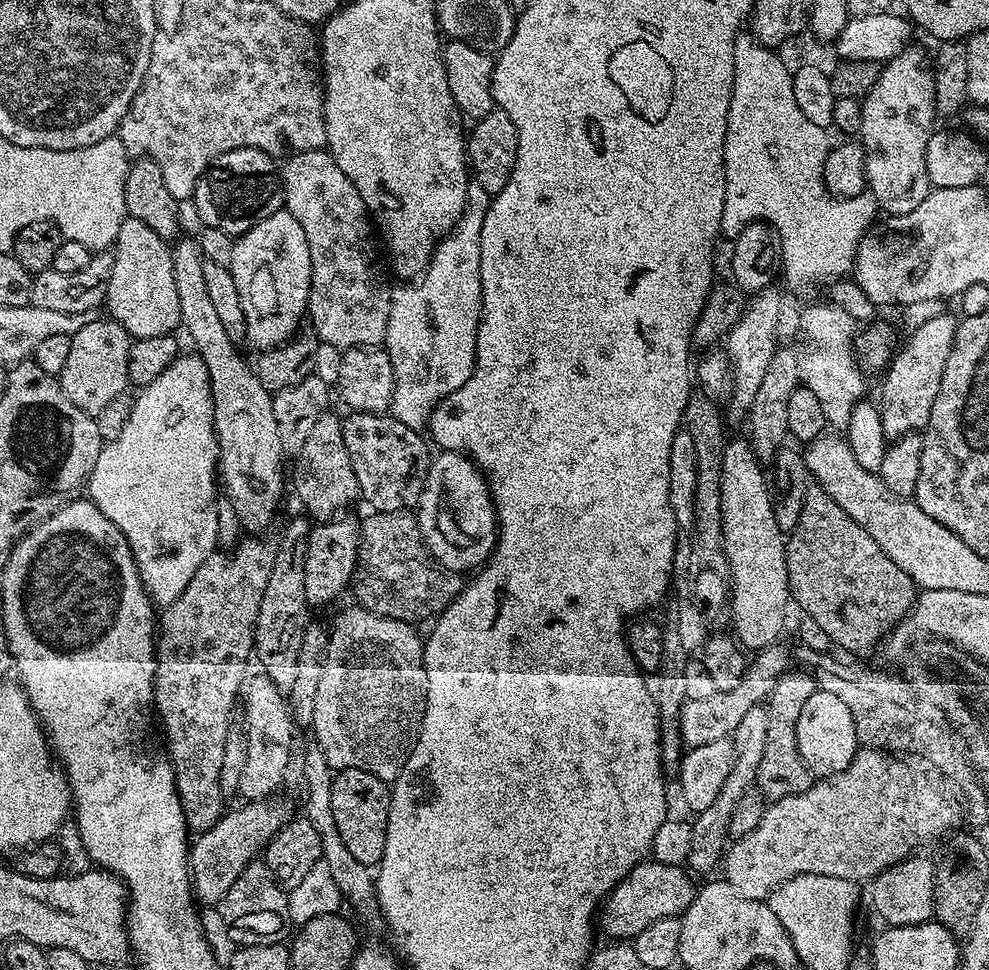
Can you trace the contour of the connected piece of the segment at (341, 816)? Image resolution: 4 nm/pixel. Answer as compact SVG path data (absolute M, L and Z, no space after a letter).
M342 768L333 775L330 807L334 814L334 826L338 826L342 840L349 847L350 854L358 858L358 862L376 866L384 857L391 801L391 787L382 778L366 770Z

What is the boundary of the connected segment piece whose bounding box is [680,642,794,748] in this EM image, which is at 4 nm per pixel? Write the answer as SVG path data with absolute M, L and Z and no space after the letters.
M777 642L759 649L747 661L747 668L742 674L738 686L732 690L716 691L710 694L710 698L687 699L681 708L680 724L681 738L688 748L706 746L709 742L727 740L738 730L738 722L750 710L750 706L767 701L768 695L772 693L774 682L786 671L789 671L791 661L794 656L793 649L787 648L784 642Z

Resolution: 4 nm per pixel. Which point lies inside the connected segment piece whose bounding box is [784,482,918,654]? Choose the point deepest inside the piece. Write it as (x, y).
(845, 583)

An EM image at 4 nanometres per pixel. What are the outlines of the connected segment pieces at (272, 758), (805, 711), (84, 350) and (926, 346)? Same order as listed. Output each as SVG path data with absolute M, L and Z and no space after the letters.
M257 674L256 677L247 681L246 687L242 692L242 708L244 704L244 724L248 745L246 746L246 768L242 776L239 795L245 801L267 801L280 788L280 783L284 780L284 775L288 772L288 763L292 760L292 739L298 731L297 725L292 718L292 710L288 702L288 697L281 692L270 678L263 674Z
M819 690L810 694L810 699L806 706L802 706L802 714L798 717L798 748L813 777L833 776L850 766L858 751L854 714L850 714L850 706L846 706L838 694Z
M111 318L90 322L90 326L82 326L82 330L71 337L70 355L58 377L60 389L70 402L74 402L74 406L78 406L78 410L100 414L103 408L110 407L123 394L124 388L129 387L128 359L133 337Z
M940 312L924 320L912 332L904 349L893 355L880 384L878 407L882 418L882 430L888 441L900 440L927 428L930 410L934 410L934 398L938 398L938 386L942 386L942 370L946 370L946 358L954 346L957 317Z

